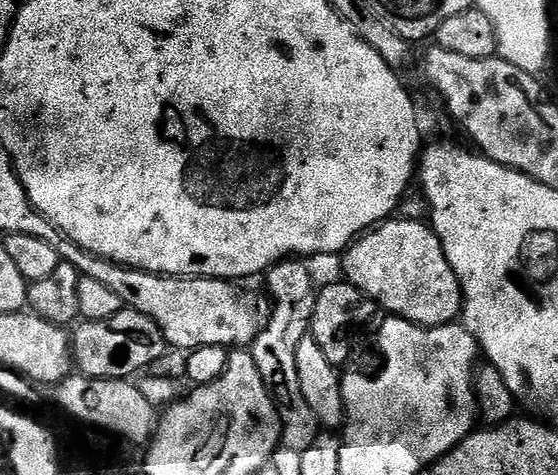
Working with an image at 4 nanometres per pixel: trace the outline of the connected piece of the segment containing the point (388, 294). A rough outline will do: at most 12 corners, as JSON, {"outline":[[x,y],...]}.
{"outline":[[391,217],[346,248],[345,282],[420,327],[462,313],[434,228]]}

